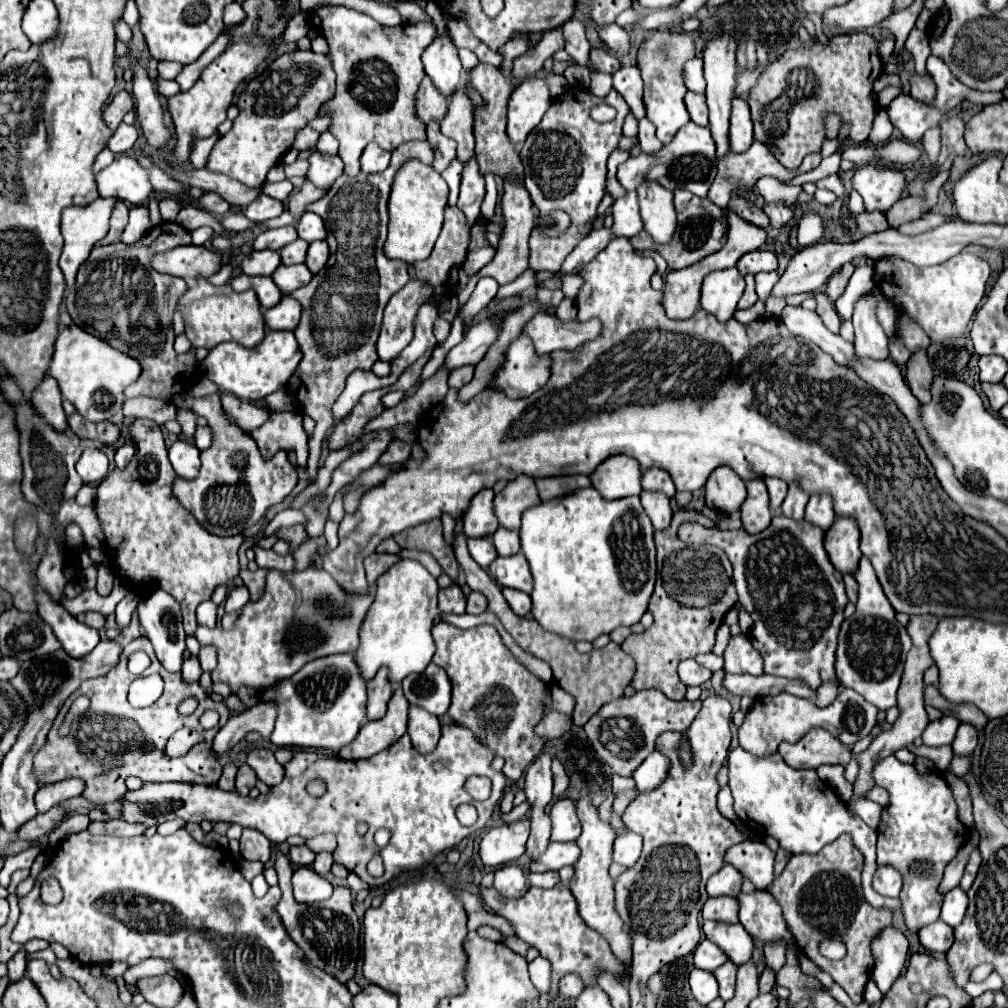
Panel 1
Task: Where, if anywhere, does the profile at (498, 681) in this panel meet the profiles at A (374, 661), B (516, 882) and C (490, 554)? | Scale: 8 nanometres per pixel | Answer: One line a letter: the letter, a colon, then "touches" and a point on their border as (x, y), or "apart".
A: touches (433, 642)
B: apart
C: apart

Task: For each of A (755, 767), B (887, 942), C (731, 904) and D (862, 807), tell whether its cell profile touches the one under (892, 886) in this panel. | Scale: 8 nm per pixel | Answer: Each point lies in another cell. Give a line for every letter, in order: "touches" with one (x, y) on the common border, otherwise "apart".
A: touches (875, 891)
B: apart
C: apart
D: apart

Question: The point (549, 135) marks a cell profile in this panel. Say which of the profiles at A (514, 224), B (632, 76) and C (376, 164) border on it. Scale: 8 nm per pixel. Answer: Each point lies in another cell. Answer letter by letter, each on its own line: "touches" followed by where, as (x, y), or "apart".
A: touches (531, 199)
B: touches (623, 98)
C: apart

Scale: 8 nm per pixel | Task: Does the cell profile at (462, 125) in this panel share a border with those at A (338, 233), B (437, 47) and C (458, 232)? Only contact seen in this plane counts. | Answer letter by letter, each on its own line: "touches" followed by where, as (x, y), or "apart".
A: apart
B: touches (454, 90)
C: apart

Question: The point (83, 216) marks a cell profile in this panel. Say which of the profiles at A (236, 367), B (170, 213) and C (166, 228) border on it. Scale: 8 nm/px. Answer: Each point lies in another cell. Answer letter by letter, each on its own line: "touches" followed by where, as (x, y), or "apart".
A: apart
B: apart
C: touches (83, 263)

